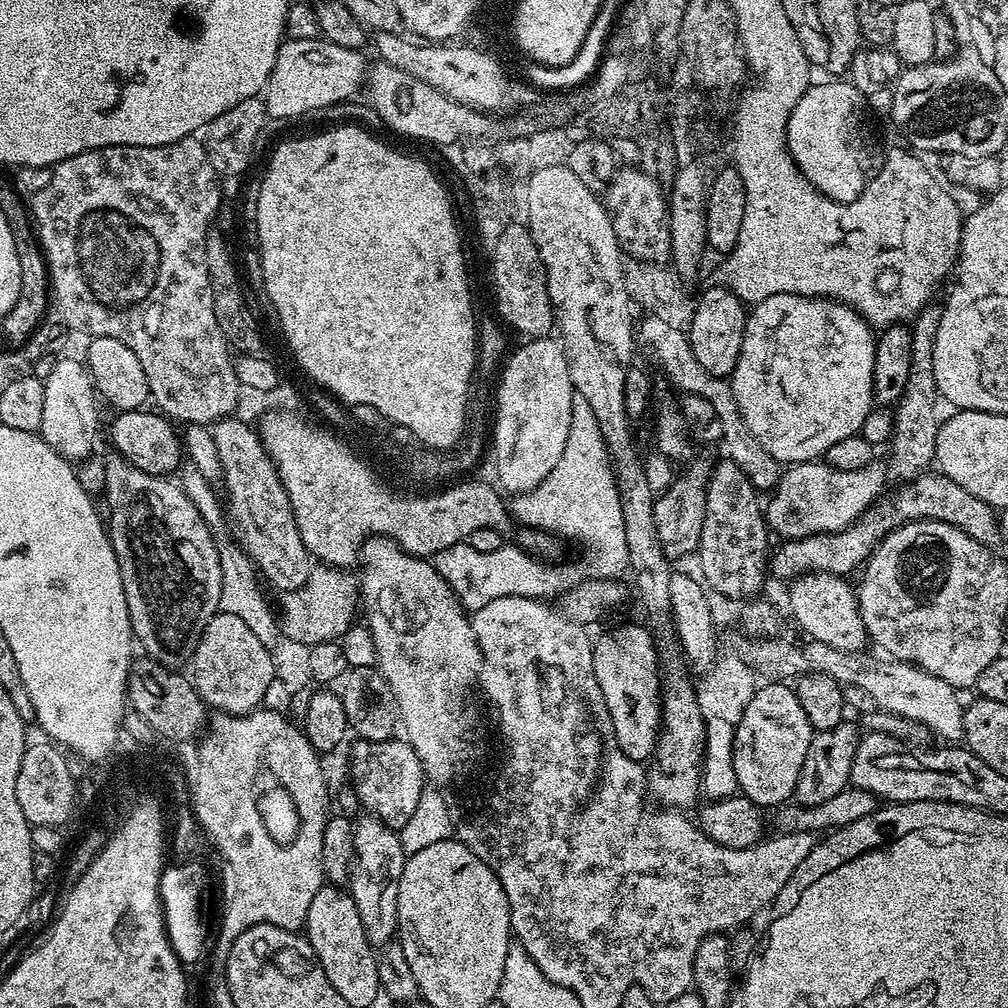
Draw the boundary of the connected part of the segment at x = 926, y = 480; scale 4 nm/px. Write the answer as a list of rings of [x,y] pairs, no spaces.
[[[928,475],[915,476],[913,480],[901,483],[894,492],[881,495],[876,503],[871,504],[853,524],[841,532],[807,536],[801,540],[784,540],[777,548],[775,545],[770,556],[771,575],[773,572],[785,582],[795,580],[797,576],[807,576],[809,572],[829,572],[832,576],[847,577],[848,572],[855,573],[867,561],[881,540],[885,540],[896,528],[914,520],[941,520],[970,534],[970,538],[982,546],[1000,550],[1006,536],[1000,530],[997,509],[982,502],[982,498],[974,498],[974,494],[962,490],[962,486],[958,486],[958,482],[948,476]]]

